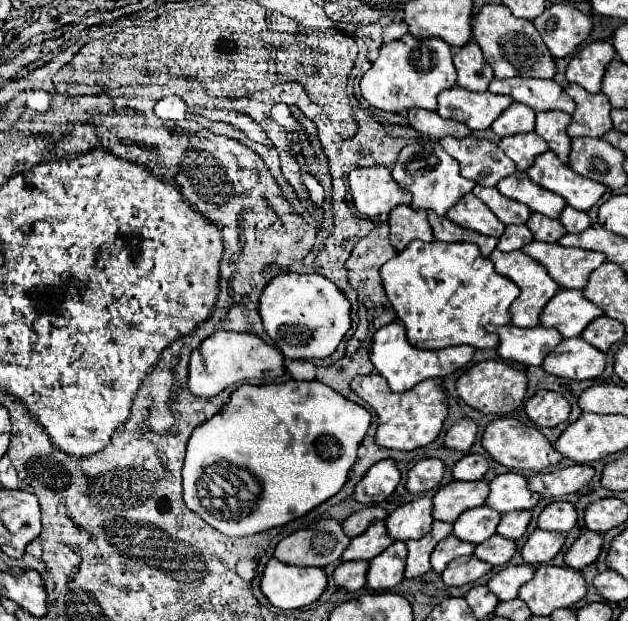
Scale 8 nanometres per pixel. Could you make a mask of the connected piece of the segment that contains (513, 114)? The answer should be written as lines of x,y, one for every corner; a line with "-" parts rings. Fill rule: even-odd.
513,102
493,124
493,132
503,136
511,134
521,134
521,132
531,132
535,126
535,112
519,102

